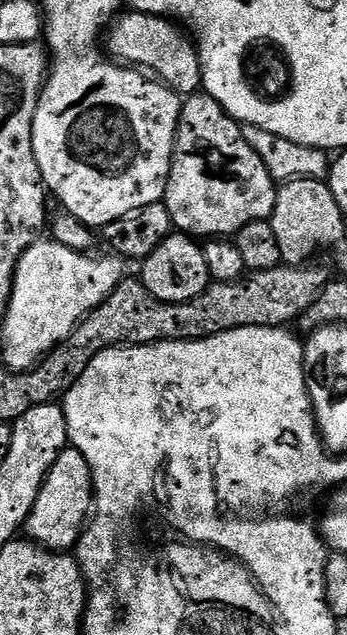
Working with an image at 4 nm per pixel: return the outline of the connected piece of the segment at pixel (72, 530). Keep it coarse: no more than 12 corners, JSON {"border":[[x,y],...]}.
{"border":[[67,446],[24,531],[51,552],[77,547],[94,511],[92,470]]}

